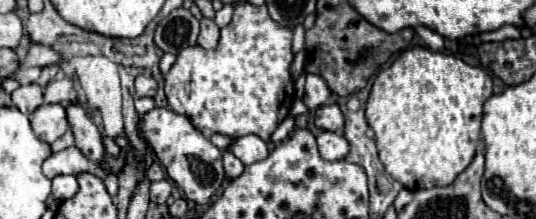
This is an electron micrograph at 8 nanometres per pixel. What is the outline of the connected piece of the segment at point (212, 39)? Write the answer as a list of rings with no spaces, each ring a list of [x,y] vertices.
[[[202,18],[200,20],[200,36],[198,36],[198,44],[206,50],[210,48],[216,48],[218,46],[218,40],[220,40],[220,28],[216,26],[214,20],[208,20],[208,18]]]

